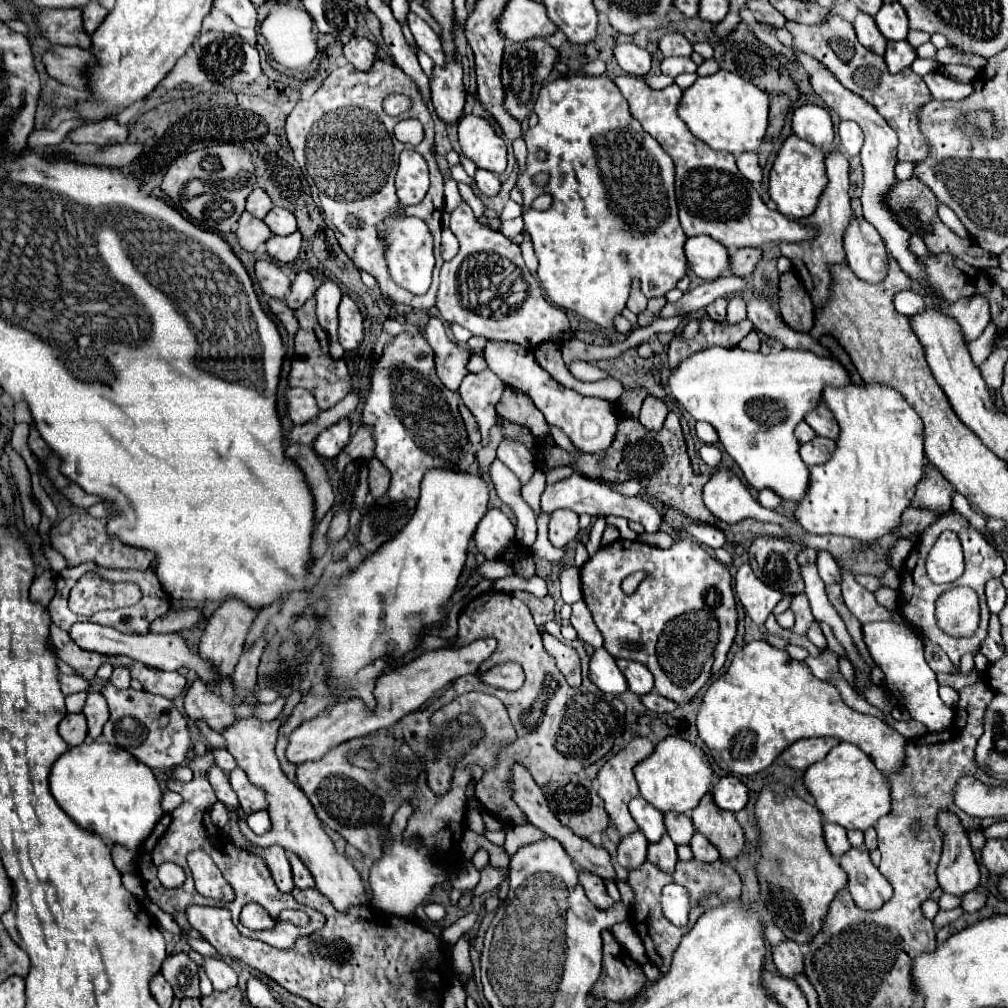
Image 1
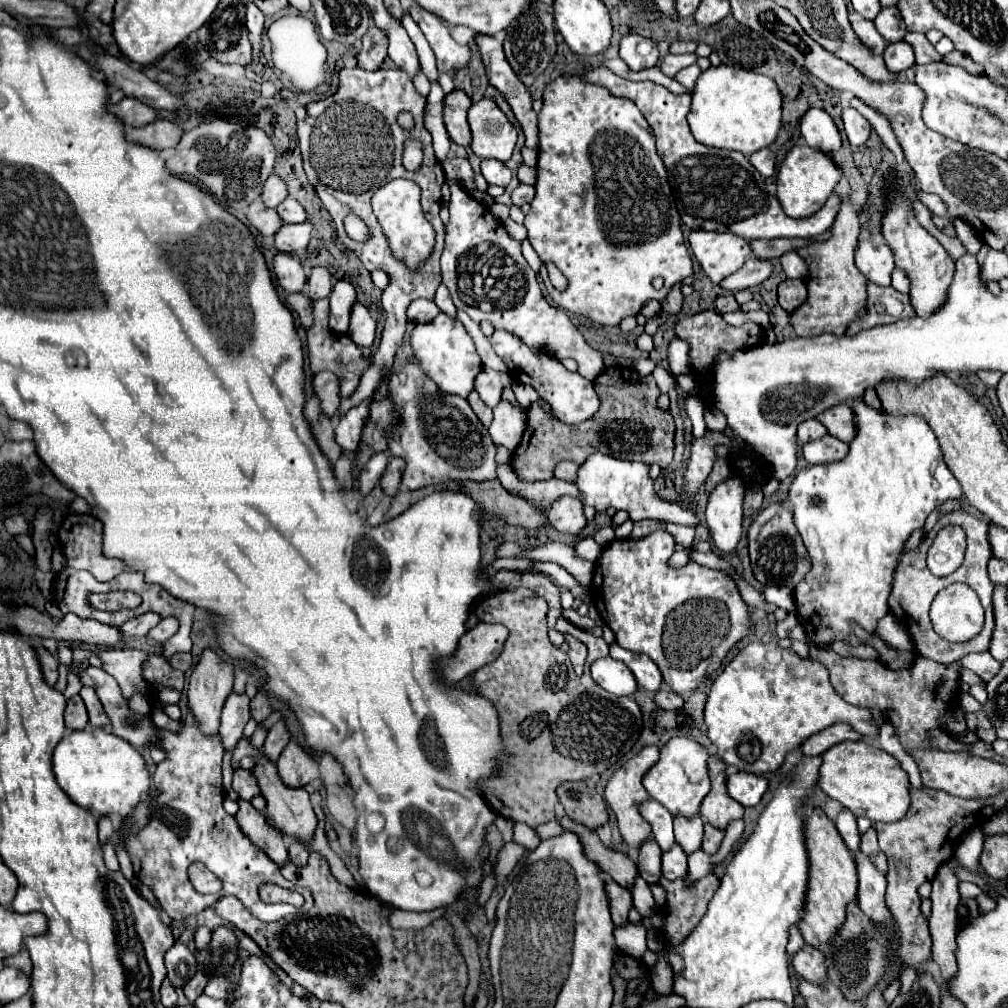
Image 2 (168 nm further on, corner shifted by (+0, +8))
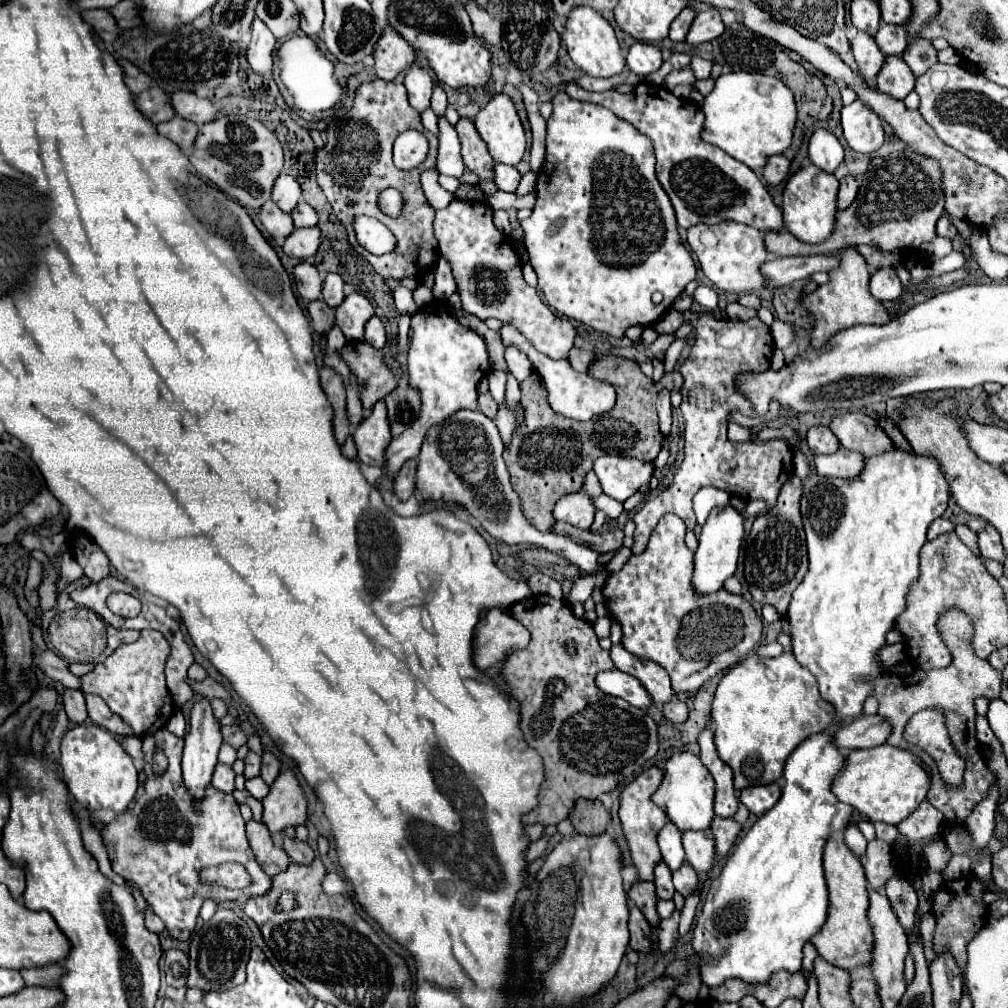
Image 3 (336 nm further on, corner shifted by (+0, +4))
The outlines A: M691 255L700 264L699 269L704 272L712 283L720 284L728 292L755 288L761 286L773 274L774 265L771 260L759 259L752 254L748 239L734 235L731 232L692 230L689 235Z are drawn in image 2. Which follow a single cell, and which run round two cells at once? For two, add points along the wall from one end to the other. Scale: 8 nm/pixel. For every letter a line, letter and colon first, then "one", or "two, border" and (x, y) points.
A: two, border (752, 255), (736, 270), (720, 284)

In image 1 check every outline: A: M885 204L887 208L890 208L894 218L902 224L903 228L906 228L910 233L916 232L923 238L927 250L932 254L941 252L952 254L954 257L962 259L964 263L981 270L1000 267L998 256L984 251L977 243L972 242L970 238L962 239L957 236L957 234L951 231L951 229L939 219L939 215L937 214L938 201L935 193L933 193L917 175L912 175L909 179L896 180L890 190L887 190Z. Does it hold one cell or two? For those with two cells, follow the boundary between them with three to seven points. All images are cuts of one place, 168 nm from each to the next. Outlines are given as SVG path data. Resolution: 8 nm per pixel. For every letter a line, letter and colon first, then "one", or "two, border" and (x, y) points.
A: one

